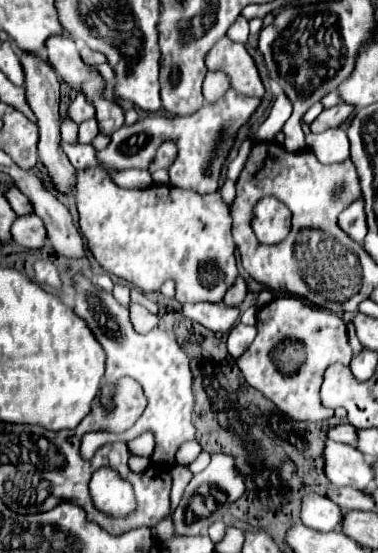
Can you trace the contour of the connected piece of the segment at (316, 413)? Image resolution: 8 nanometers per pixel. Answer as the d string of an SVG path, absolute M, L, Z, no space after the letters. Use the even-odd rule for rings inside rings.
M275 296L273 302L269 302L267 306L259 310L257 338L237 358L239 370L243 372L245 380L253 388L257 388L263 396L267 396L281 412L285 412L293 420L303 420L303 422L305 420L319 422L319 420L329 420L333 416L333 410L321 404L319 392L326 369L335 362L343 366L349 366L351 362L351 346L349 346L345 322L335 312L317 308L309 304L307 300L295 298L295 296ZM285 340L299 342L303 346L305 358L301 360L297 372L295 368L291 368L289 348L279 348ZM275 352L277 352L277 358L273 358ZM279 368L283 368L283 372Z

